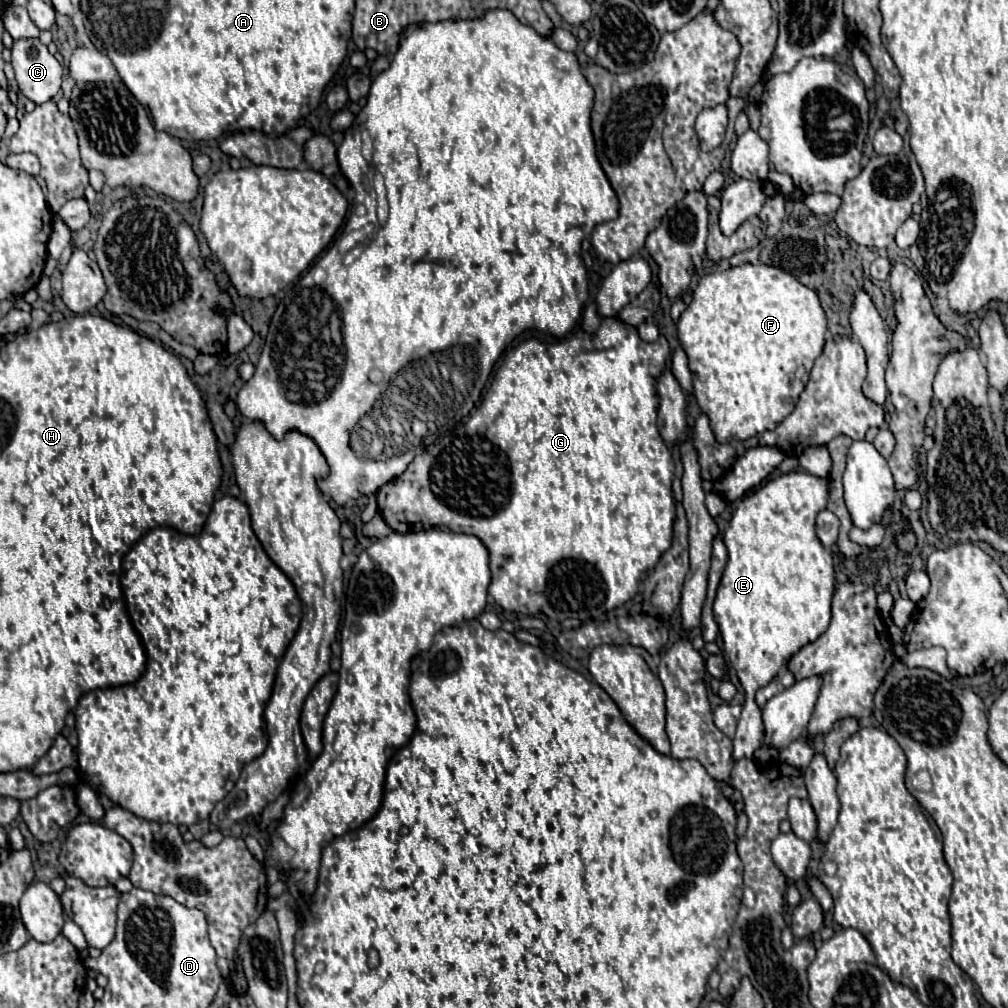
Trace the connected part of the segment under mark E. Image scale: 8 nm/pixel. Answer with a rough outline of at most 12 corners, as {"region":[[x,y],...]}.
{"region":[[827,480],[749,492],[713,614],[747,694],[733,760],[763,744],[755,692],[831,620],[815,534]]}

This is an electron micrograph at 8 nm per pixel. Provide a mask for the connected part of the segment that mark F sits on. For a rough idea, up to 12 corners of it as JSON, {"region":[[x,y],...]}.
{"region":[[781,268],[699,280],[677,336],[717,442],[775,430],[823,352]]}

